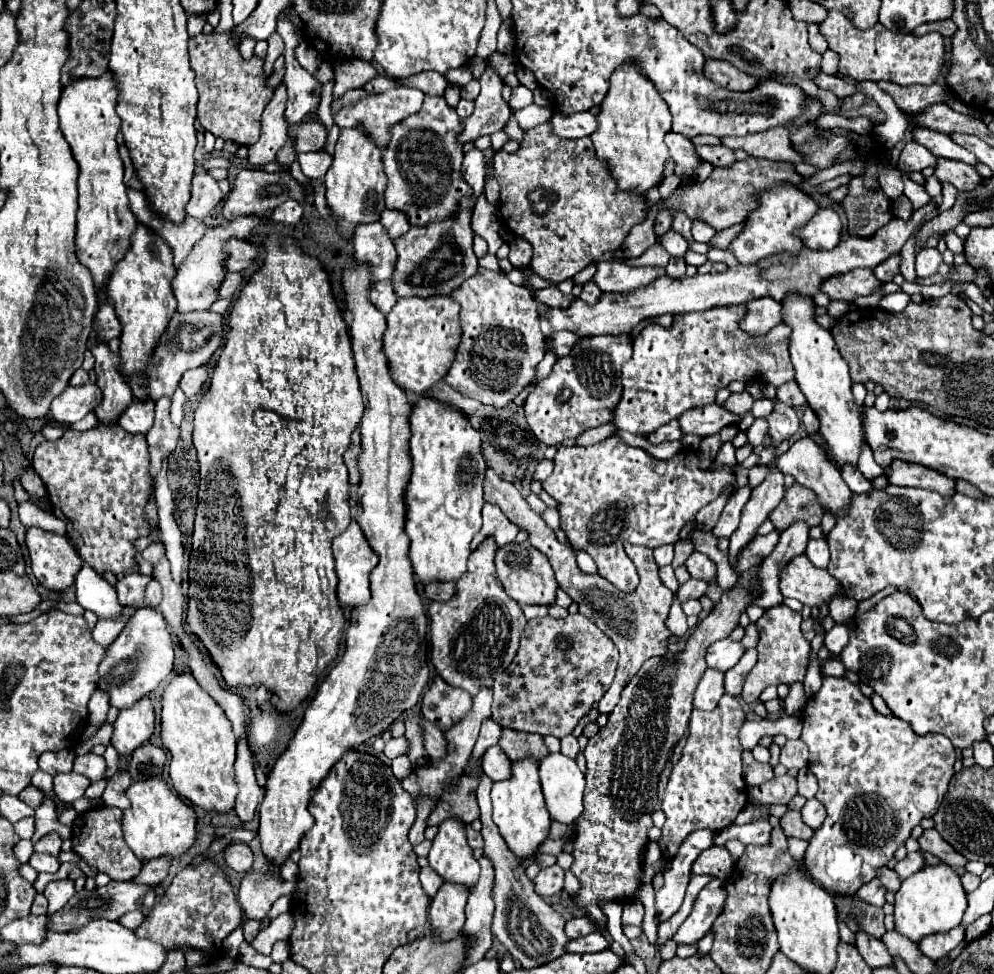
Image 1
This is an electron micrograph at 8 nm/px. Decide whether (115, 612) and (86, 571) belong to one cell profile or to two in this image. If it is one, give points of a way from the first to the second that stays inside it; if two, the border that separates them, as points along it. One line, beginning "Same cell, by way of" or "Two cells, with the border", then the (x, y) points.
Same cell, by way of (102, 608)

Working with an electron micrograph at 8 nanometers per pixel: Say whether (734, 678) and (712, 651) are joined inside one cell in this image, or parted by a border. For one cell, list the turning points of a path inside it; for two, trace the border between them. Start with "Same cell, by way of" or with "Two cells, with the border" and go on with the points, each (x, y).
Two cells, with the border (724, 673), (727, 672), (727, 670), (730, 670), (733, 666), (736, 666), (737, 662), (739, 662), (741, 656), (743, 656), (743, 654), (746, 651)

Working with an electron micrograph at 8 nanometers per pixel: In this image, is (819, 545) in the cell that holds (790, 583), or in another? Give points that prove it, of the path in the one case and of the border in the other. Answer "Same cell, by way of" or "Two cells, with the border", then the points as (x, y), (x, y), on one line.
Two cells, with the border (805, 555), (817, 568), (827, 569)

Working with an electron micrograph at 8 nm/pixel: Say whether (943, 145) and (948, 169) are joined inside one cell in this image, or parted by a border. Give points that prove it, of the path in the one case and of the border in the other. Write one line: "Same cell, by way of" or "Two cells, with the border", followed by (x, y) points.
Two cells, with the border (937, 157), (950, 158), (959, 162), (965, 162), (965, 164), (974, 165)

